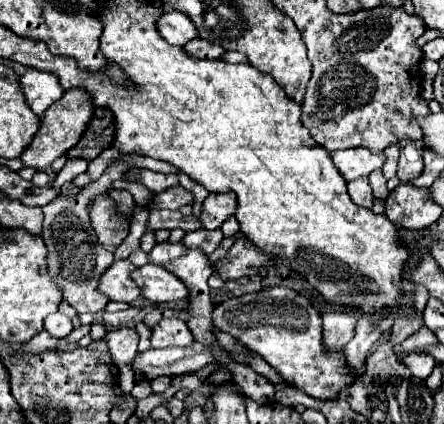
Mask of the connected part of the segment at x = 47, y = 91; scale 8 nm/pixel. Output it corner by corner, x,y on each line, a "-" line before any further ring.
28,68
26,74
20,78
20,88
24,92
26,104
36,116
42,116
46,108
50,108
64,94
56,74
40,72
34,68

